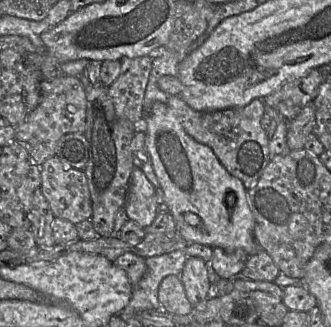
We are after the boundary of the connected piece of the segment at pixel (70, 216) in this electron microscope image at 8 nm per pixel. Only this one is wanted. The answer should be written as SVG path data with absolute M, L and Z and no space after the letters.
M58 157L48 158L40 166L40 190L54 216L74 225L90 220L92 205L86 175L65 165Z

